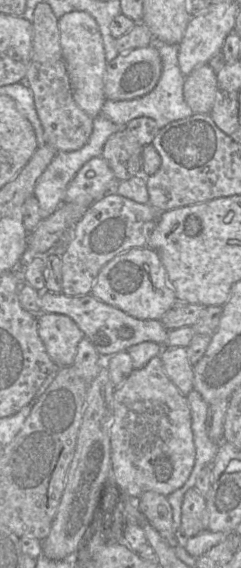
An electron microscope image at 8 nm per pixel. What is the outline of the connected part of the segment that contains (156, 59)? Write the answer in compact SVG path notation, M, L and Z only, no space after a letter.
M152 46L120 53L106 64L106 100L121 101L142 97L155 88L161 73L161 56Z

